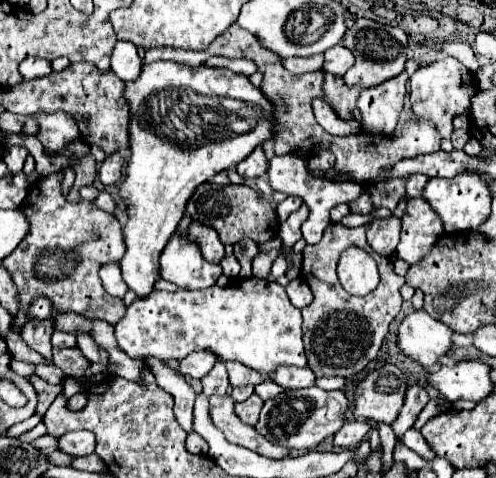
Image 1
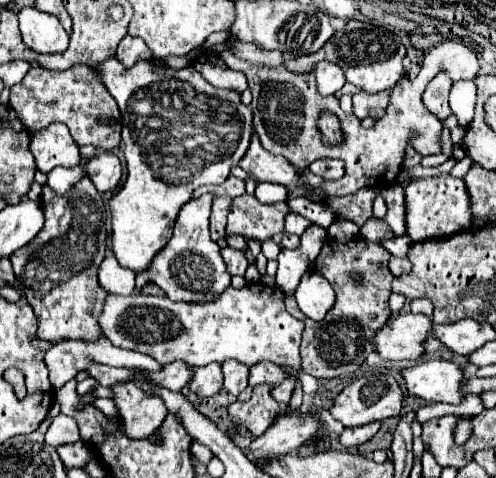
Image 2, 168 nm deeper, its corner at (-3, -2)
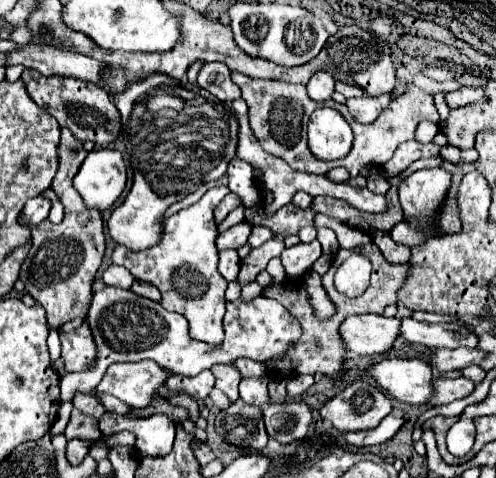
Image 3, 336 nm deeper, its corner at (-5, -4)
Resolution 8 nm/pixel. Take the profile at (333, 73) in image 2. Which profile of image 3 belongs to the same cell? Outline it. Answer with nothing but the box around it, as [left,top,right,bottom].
[307,72,335,102]

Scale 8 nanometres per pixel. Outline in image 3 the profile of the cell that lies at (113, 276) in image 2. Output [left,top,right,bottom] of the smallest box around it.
[103,264,133,288]

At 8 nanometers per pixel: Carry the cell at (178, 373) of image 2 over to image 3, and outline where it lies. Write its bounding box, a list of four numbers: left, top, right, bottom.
[97,360,169,408]

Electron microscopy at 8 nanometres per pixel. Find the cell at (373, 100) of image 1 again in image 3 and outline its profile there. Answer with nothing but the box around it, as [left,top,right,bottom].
[345,96,381,124]

